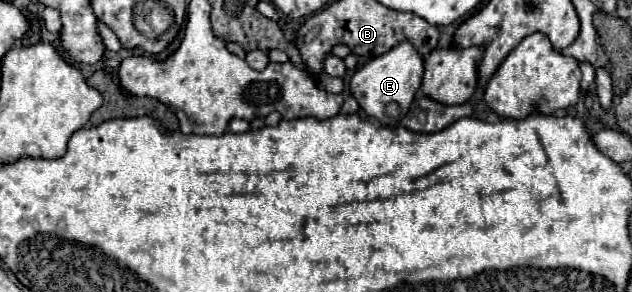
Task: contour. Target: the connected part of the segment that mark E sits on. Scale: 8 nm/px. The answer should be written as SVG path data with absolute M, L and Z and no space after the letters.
M403 40L399 46L391 48L389 52L369 60L365 66L361 66L353 78L351 78L351 94L359 102L359 106L373 118L377 118L383 126L397 126L399 120L409 112L409 106L421 88L423 80L423 58L409 44L409 40Z

